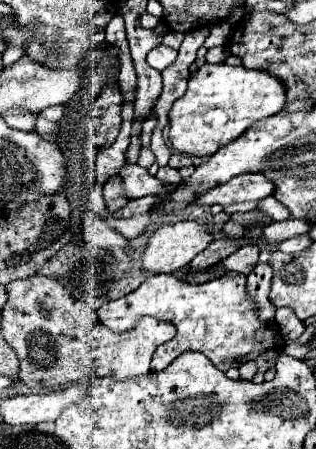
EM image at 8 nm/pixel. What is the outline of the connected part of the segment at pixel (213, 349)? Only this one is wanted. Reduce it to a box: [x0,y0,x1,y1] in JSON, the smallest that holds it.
[97,272,277,372]

